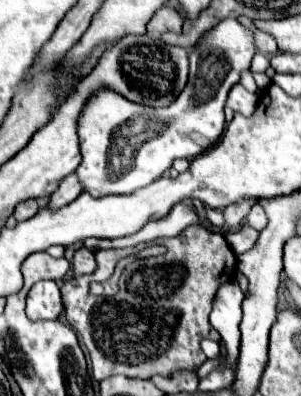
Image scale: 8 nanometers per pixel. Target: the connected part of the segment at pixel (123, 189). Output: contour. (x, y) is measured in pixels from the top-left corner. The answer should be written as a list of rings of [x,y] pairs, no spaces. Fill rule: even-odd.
[[[225,19],[205,33],[191,49],[191,73],[183,93],[169,107],[151,109],[145,105],[129,103],[115,91],[97,91],[79,119],[79,143],[83,161],[77,169],[79,181],[93,197],[131,193],[139,187],[153,183],[161,177],[175,159],[195,159],[209,147],[213,147],[225,129],[225,99],[229,89],[239,83],[241,73],[251,69],[255,49],[253,31],[243,27],[237,19]],[[145,117],[145,121],[157,121],[157,137],[143,137],[133,123]]]

